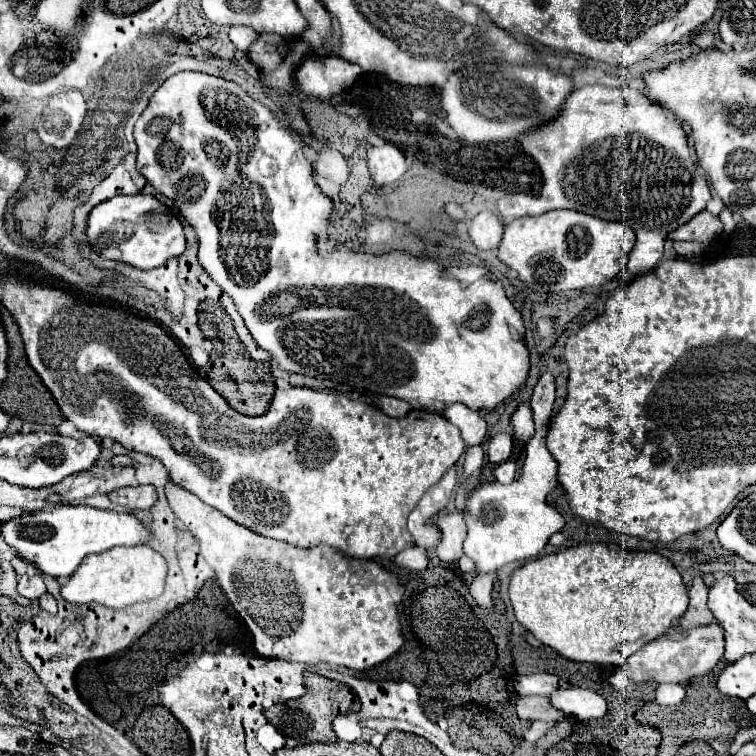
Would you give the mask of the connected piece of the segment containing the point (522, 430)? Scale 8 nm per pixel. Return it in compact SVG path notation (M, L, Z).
M519 405L517 411L511 417L515 437L521 445L527 445L527 441L533 437L533 421L531 421L531 409L529 405Z

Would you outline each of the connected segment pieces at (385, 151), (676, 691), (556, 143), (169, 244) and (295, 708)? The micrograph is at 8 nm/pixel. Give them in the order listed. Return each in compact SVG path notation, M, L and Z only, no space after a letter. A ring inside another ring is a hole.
M385 143L381 147L369 147L367 163L375 185L391 185L399 181L407 171L405 155L391 143Z
M663 683L659 684L655 691L655 701L662 706L677 706L685 697L685 689L679 684Z
M585 85L575 89L559 117L523 135L519 145L537 161L545 183L539 197L505 195L499 201L501 219L509 223L519 215L575 209L607 221L621 221L637 235L627 265L633 275L651 271L663 257L667 235L703 211L711 199L707 179L697 173L697 155L691 151L683 125L669 119L665 109L645 93L629 87Z
M119 195L97 205L89 215L87 237L105 259L123 261L137 269L155 269L185 251L181 221L153 195Z
M305 673L305 687L307 687L307 693L303 697L291 699L285 703L277 703L277 705L265 709L265 717L287 739L287 747L291 747L291 749L301 747L301 745L309 745L309 743L335 743L337 735L331 729L333 719L337 715L357 713L361 709L357 693L343 683L331 681L321 675ZM313 715L319 715L319 719Z

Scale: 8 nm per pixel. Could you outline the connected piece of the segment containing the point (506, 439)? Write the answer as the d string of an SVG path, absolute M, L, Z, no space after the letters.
M497 433L487 443L487 459L491 463L503 463L509 459L513 449L513 439L507 433Z

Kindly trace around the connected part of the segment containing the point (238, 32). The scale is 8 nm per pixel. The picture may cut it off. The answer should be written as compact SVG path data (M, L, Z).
M233 25L233 27L229 29L229 37L231 37L231 41L233 41L235 47L247 47L247 45L251 45L251 43L255 41L257 33L255 33L253 29L249 29L249 27Z

